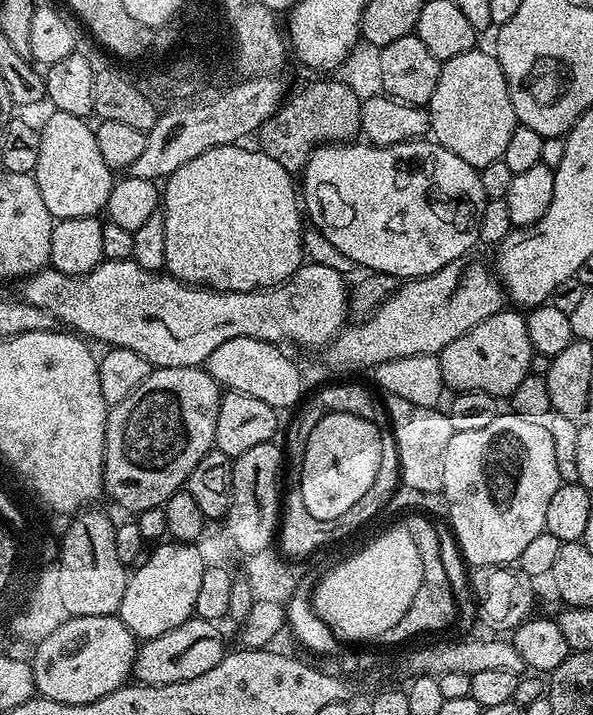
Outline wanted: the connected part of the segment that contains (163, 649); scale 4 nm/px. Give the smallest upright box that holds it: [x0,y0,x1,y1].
[132,618,226,686]

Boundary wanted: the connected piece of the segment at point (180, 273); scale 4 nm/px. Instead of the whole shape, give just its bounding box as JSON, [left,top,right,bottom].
[162,144,305,292]

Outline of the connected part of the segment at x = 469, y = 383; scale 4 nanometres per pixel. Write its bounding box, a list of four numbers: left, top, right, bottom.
[438,311,534,398]

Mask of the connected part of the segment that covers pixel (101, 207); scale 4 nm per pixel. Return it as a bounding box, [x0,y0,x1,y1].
[34,111,114,222]

